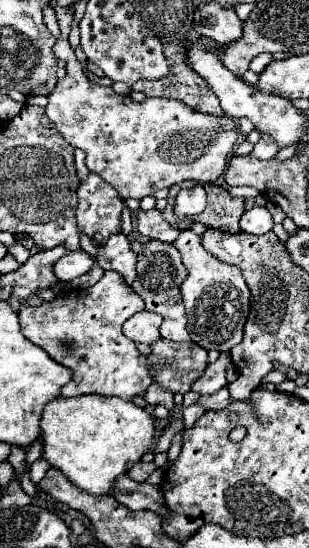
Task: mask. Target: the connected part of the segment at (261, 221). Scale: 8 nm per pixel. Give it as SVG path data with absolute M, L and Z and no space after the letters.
M248 208L240 220L240 228L242 232L248 232L248 234L266 234L270 232L274 226L272 222L272 216L266 208Z

